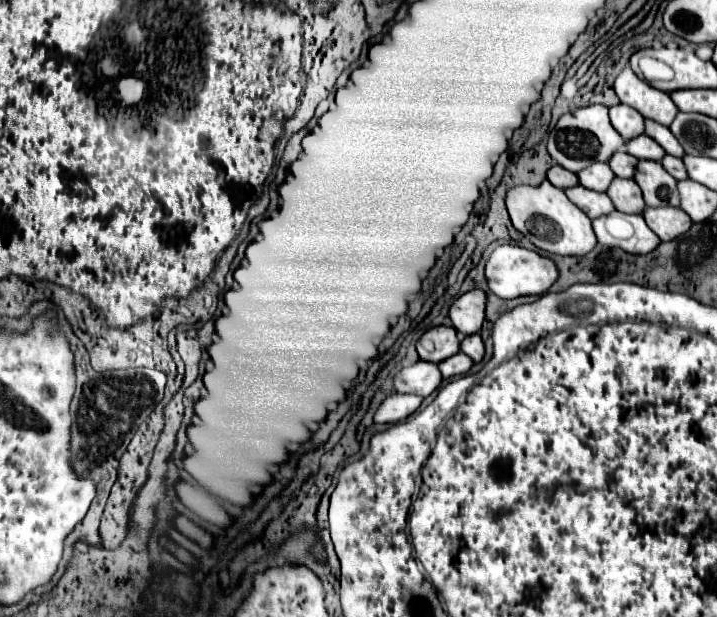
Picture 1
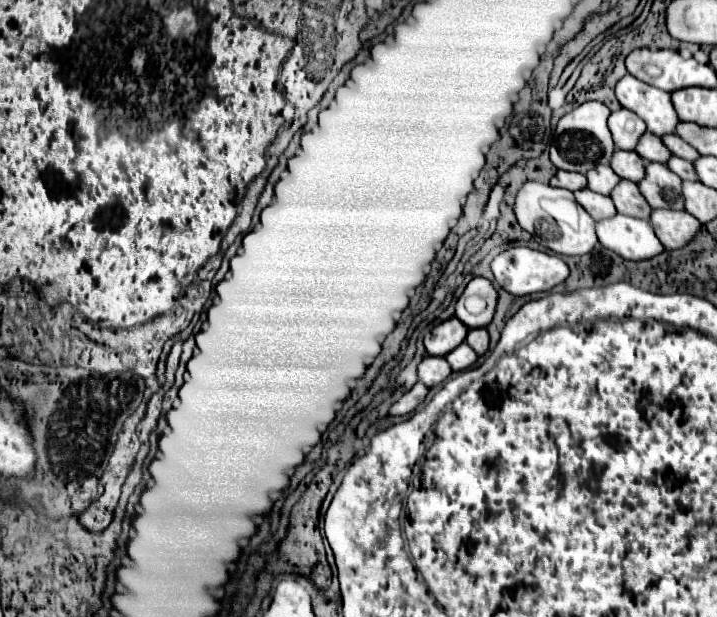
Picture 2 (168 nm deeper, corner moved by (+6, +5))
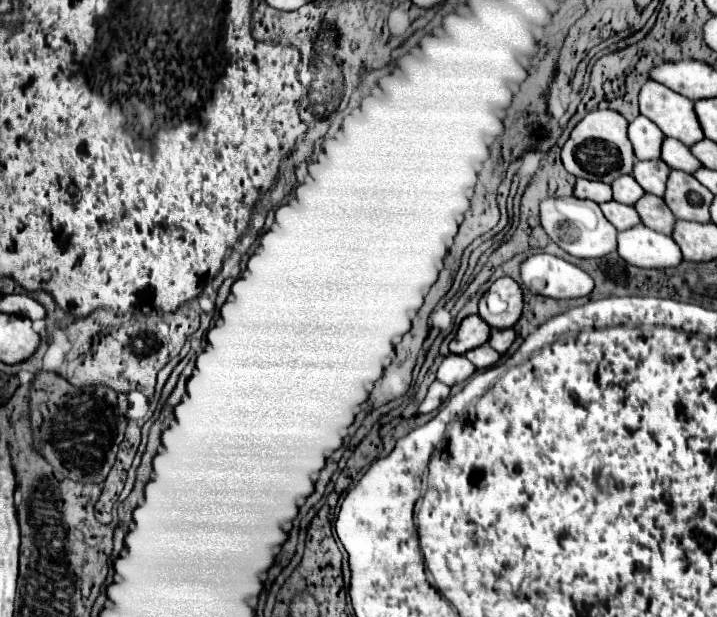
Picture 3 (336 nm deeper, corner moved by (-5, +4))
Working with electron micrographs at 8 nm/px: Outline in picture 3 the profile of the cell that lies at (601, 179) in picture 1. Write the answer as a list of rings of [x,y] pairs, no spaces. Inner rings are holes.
[[[622,175],[616,181],[612,181],[612,193],[618,203],[634,205],[644,195],[644,189],[636,183],[632,175]]]

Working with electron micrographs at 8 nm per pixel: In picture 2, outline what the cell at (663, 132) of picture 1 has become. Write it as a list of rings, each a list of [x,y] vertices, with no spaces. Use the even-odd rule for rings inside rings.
[[[667,134],[667,136],[663,136],[663,142],[665,142],[665,146],[675,154],[675,156],[679,156],[679,158],[685,158],[685,160],[697,160],[697,156],[699,156],[699,152],[695,150],[695,148],[689,148],[689,144],[685,144],[685,140],[681,140],[677,134]]]

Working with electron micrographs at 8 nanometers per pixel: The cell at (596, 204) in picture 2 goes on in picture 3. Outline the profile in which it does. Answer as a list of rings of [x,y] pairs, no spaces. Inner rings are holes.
[[[606,201],[600,205],[604,217],[620,231],[620,229],[628,229],[632,225],[638,225],[640,223],[640,217],[636,215],[636,209],[634,207],[628,207],[624,203],[618,203],[618,201]]]

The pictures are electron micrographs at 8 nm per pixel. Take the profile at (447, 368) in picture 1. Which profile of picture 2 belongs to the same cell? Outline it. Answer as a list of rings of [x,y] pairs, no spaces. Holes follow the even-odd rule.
[[[463,342],[461,346],[457,346],[453,352],[449,352],[447,356],[447,362],[451,364],[451,368],[453,368],[453,372],[461,372],[461,370],[467,370],[467,368],[471,368],[475,362],[477,362],[477,352],[467,344],[467,342]]]

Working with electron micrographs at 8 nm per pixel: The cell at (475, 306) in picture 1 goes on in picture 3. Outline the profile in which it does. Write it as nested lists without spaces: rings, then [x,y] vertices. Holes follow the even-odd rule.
[[[502,277],[492,283],[490,291],[478,303],[478,315],[494,329],[512,327],[522,313],[522,289],[520,285],[510,279]],[[500,309],[502,311],[496,311]]]

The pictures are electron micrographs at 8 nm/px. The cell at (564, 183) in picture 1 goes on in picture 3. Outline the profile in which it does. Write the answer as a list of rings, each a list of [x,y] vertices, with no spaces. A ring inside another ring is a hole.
[[[578,179],[574,185],[574,195],[580,199],[592,199],[596,203],[604,203],[612,199],[612,189],[606,183],[600,181],[588,181],[588,179]]]

